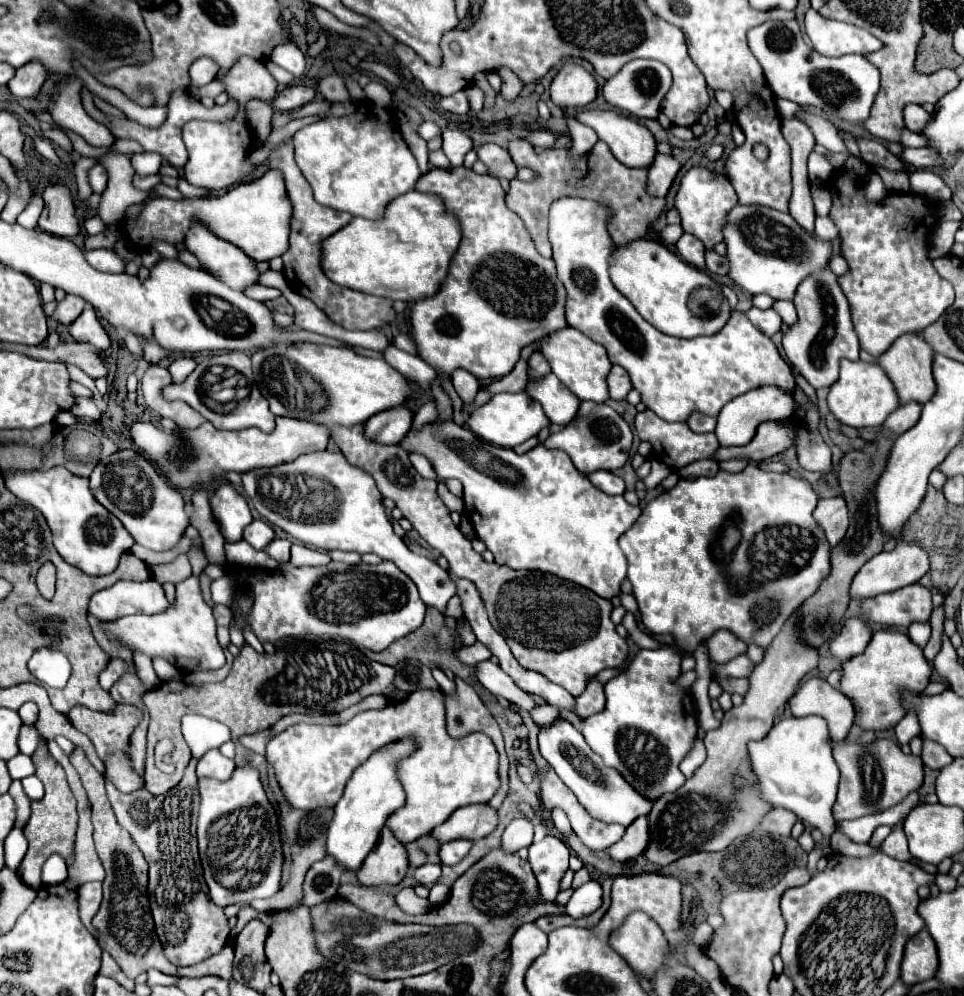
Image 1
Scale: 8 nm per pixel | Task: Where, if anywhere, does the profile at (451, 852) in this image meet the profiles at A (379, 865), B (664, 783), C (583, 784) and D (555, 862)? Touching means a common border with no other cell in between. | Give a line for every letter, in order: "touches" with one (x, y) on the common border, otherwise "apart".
A: apart
B: apart
C: apart
D: apart

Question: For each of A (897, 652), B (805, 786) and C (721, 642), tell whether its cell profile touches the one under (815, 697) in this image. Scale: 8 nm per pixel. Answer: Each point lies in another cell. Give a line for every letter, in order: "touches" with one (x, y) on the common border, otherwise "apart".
A: touches (850, 701)
B: touches (820, 717)
C: apart

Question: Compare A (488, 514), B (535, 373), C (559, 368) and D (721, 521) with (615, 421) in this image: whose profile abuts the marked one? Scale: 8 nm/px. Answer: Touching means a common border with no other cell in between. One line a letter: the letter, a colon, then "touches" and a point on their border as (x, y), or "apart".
A: touches (568, 455)
B: apart
C: touches (593, 401)
D: apart

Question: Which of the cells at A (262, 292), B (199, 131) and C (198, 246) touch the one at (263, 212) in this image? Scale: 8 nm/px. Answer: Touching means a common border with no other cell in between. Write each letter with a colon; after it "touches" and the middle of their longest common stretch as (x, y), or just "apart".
A: apart
B: touches (234, 184)
C: touches (220, 239)

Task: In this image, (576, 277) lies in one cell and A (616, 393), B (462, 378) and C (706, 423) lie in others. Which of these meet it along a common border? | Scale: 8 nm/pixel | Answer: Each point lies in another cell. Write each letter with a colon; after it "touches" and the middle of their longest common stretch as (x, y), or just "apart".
A: touches (626, 373)
B: apart
C: touches (700, 414)

